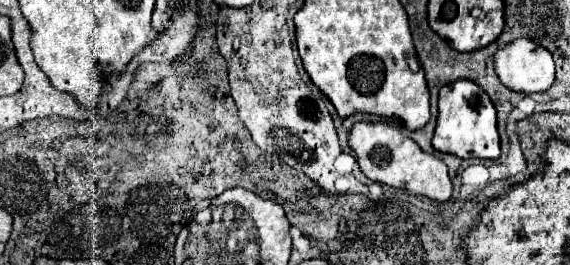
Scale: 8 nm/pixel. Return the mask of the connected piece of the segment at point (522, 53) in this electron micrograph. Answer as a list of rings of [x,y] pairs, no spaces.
[[[518,38],[494,54],[496,74],[514,92],[546,92],[554,84],[552,54],[528,38]]]

